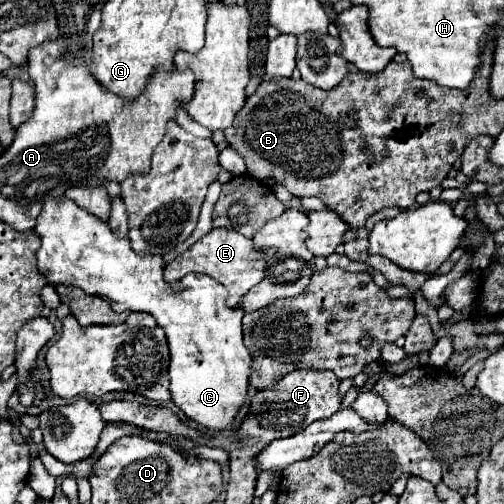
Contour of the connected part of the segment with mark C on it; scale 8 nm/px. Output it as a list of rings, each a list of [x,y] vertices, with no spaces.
[[[68,197],[60,199],[44,199],[42,213],[36,221],[34,231],[40,235],[42,245],[36,253],[40,271],[48,277],[52,285],[72,285],[80,287],[88,295],[98,295],[106,299],[114,311],[144,311],[156,317],[158,325],[166,331],[170,345],[170,393],[172,401],[180,407],[180,411],[192,419],[194,423],[210,429],[224,431],[234,425],[234,419],[240,407],[246,401],[248,393],[248,377],[252,373],[252,357],[242,341],[242,309],[232,309],[226,305],[228,289],[214,281],[208,275],[190,273],[182,279],[184,289],[174,293],[170,283],[164,281],[162,269],[164,263],[158,255],[138,255],[132,251],[128,239],[118,239],[110,231],[108,223],[96,219],[92,213],[80,209]]]

